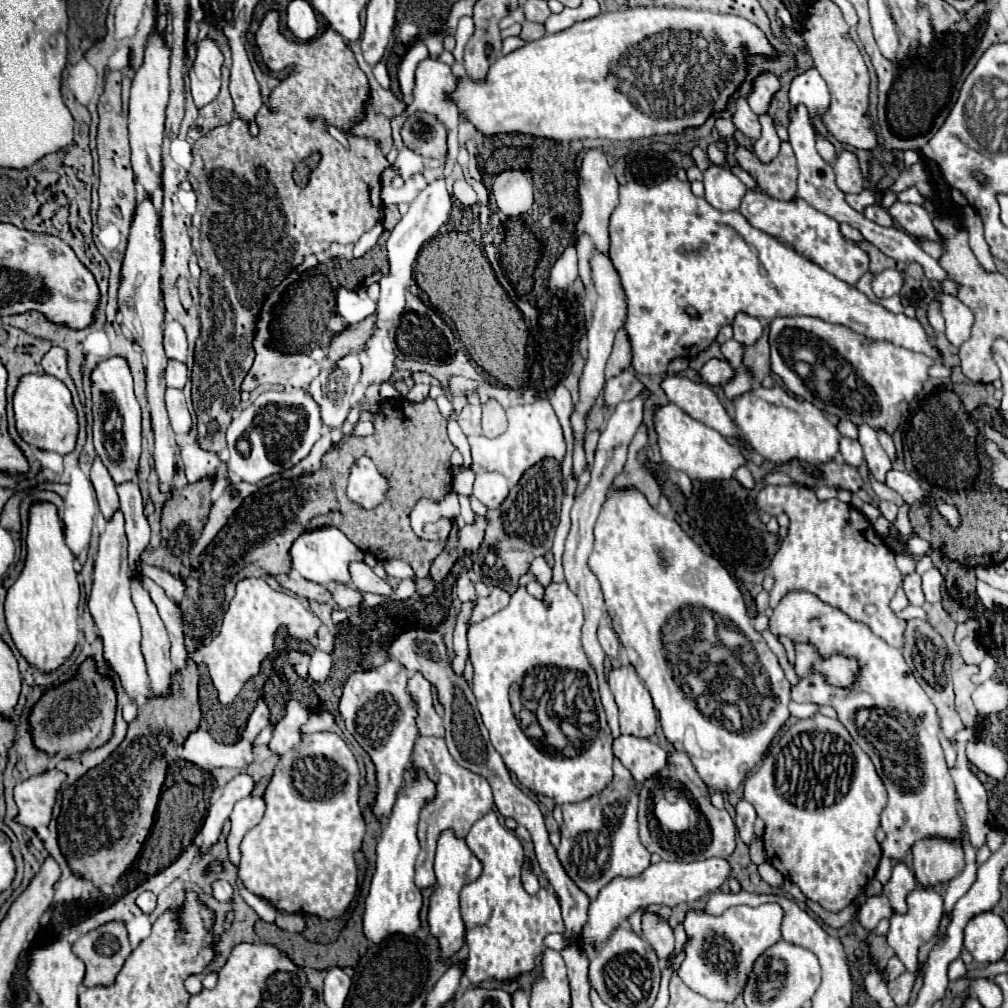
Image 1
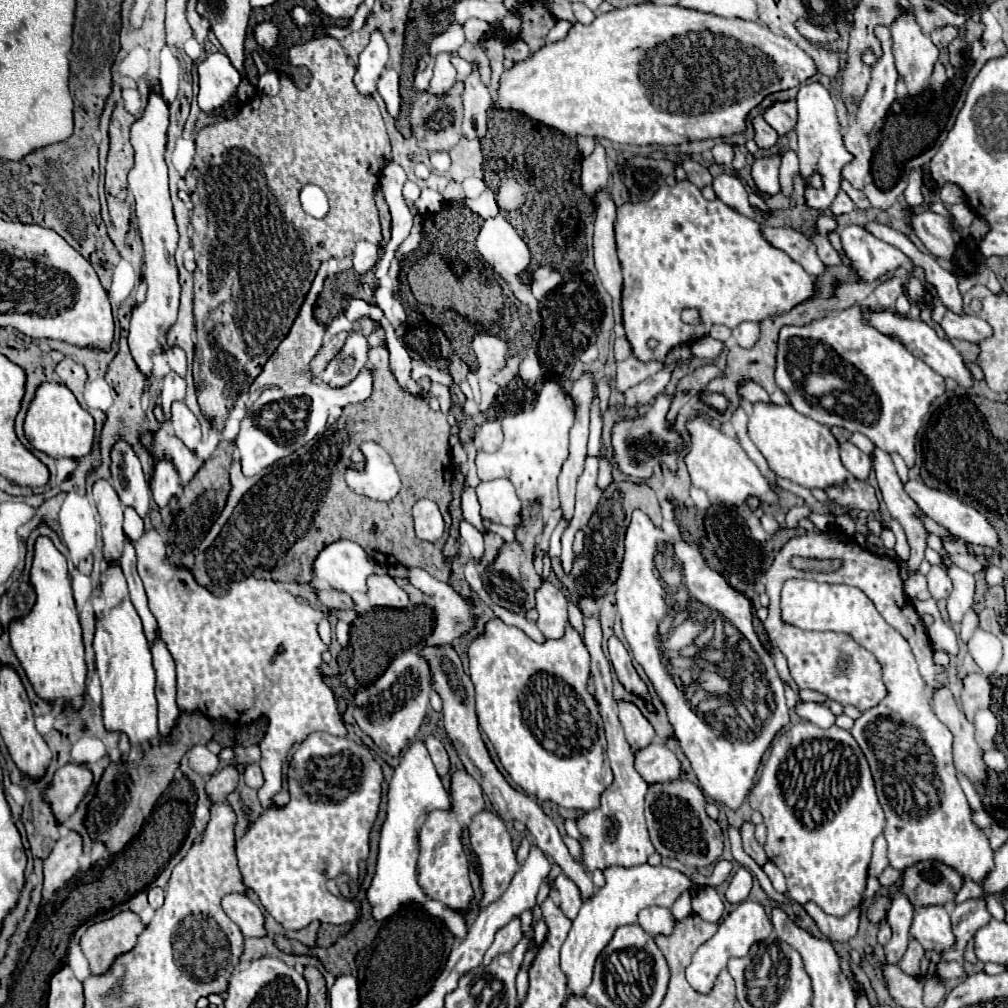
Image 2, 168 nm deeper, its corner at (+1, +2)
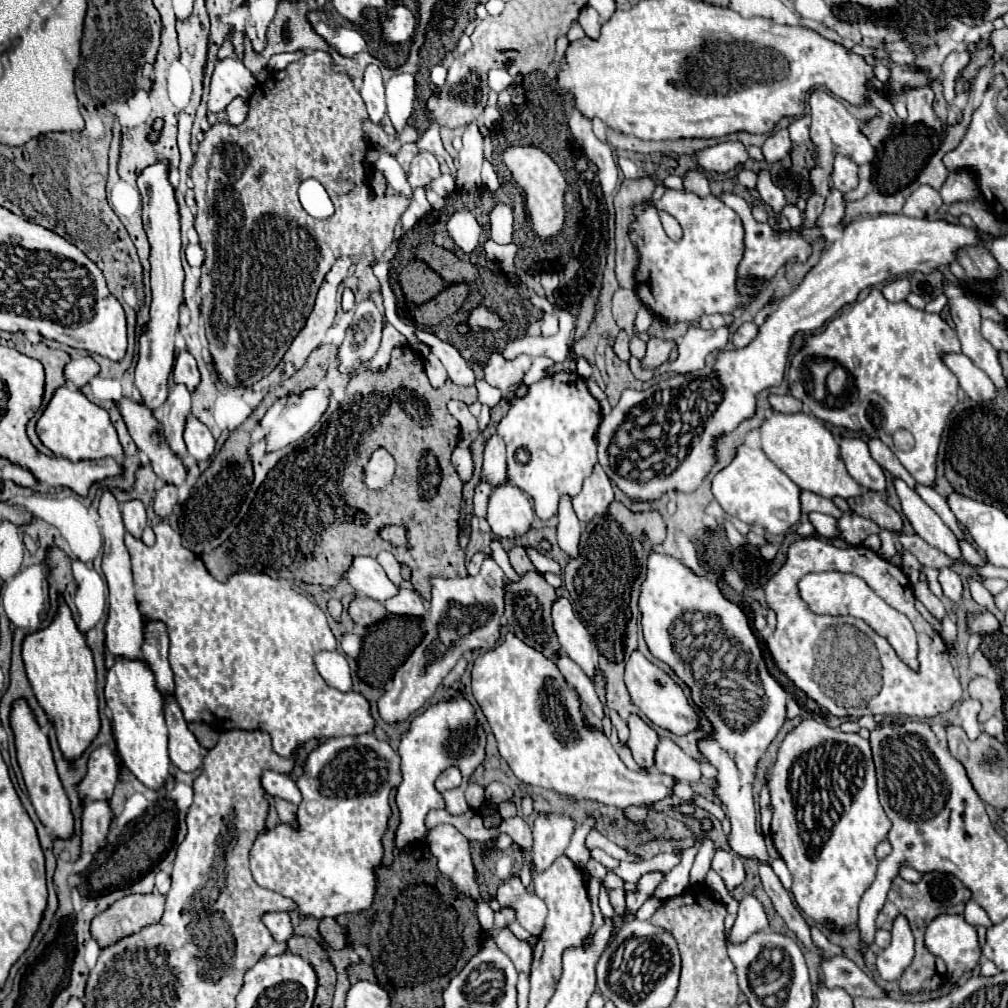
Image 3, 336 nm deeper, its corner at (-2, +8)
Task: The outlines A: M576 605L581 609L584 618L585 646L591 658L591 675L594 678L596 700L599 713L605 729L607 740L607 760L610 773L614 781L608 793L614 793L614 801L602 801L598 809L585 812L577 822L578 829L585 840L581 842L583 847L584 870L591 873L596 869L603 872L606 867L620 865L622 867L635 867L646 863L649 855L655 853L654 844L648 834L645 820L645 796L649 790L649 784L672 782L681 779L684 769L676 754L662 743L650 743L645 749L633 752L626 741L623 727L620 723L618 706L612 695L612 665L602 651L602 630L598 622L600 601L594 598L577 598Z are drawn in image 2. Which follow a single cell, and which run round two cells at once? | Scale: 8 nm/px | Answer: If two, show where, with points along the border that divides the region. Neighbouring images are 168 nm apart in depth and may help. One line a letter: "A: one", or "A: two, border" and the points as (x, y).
A: two, border (634, 752), (634, 768), (649, 783)

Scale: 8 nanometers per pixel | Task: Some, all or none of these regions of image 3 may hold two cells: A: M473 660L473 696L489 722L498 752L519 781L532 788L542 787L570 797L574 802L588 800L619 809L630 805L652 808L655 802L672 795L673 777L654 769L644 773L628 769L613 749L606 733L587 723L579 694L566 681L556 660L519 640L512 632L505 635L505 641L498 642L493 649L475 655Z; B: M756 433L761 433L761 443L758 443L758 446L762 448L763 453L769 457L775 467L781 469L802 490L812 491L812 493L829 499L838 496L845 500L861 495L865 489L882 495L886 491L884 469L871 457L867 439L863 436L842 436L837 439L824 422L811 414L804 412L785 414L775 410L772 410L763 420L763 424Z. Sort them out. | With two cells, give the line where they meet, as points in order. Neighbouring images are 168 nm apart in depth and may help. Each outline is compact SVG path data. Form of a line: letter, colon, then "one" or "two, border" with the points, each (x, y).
A: one
B: two, border (839, 439), (840, 458), (844, 462), (847, 472), (864, 489)

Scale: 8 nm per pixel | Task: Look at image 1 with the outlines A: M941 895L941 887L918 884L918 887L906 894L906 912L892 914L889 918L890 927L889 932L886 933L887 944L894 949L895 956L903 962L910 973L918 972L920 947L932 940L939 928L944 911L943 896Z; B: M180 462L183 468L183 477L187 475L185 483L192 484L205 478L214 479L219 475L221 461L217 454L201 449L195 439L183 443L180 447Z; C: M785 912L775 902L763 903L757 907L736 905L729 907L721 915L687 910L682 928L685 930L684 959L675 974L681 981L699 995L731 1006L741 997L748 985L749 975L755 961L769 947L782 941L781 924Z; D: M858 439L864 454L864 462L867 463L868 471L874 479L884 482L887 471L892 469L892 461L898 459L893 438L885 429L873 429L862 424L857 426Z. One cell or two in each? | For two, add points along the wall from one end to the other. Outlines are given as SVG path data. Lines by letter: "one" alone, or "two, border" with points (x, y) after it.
A: one
B: one
C: one
D: two, border (876, 430), (877, 438), (882, 448), (893, 460)

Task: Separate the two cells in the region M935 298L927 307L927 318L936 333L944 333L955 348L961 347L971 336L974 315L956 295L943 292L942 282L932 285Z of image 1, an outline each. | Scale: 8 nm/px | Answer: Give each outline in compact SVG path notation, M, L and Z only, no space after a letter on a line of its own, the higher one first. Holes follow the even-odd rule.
M942 282L934 283L932 289L935 291L934 301L939 304L940 313L946 326L944 335L951 345L959 348L971 336L974 315L971 313L971 309L964 305L956 295L943 292Z
M933 302L926 307L927 318L933 330L935 330L936 333L944 333L944 331L946 330L946 326L944 323L944 319L940 313L939 304Z

